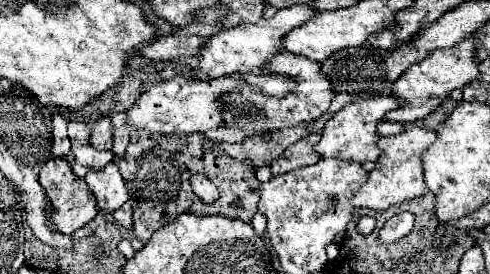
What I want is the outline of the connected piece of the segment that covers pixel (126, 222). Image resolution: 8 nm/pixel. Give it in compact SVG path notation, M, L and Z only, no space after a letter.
M129 199L125 205L121 205L121 209L117 209L117 211L113 213L115 221L117 221L123 229L127 229L127 231L131 231L131 229L133 229L133 219L131 219L133 209L131 209L131 205L133 205L133 201Z

